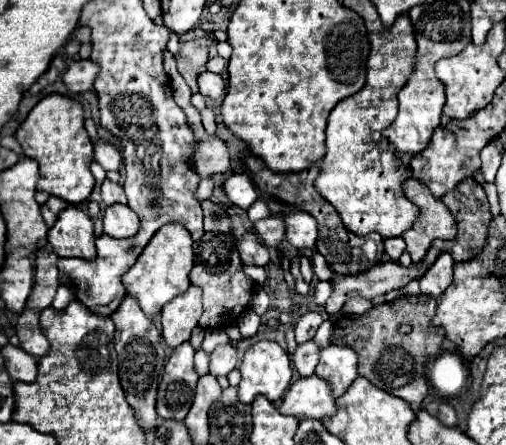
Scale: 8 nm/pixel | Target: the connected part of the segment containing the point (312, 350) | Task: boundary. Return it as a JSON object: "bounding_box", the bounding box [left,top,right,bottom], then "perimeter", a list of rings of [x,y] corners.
{"bounding_box":[293,341,319,377],"perimeter":[[[313,341],[297,345],[297,349],[293,353],[293,365],[301,377],[313,375],[317,361],[319,361],[319,347]]]}

